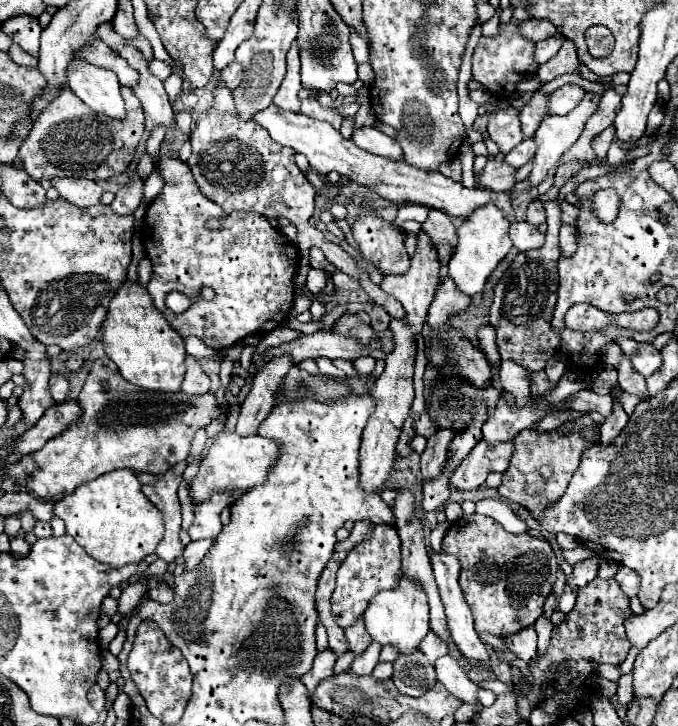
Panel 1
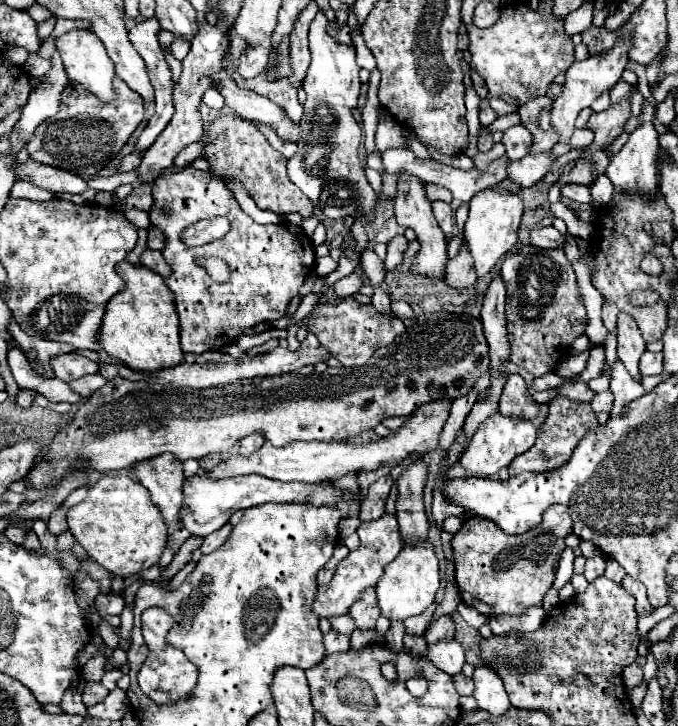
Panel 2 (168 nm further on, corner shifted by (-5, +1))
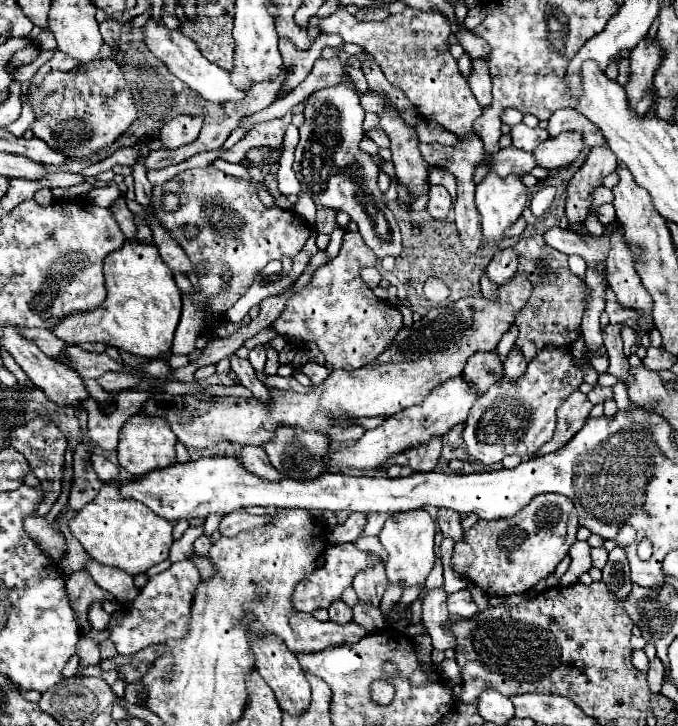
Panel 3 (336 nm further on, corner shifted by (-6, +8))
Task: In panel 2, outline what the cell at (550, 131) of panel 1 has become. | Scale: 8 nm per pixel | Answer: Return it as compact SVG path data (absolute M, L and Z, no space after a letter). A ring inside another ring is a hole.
M617 43L617 47L613 51L609 51L609 55L605 55L601 59L589 57L589 59L585 59L581 63L573 63L567 69L567 79L565 79L563 93L553 101L553 107L551 107L551 129L559 135L559 143L569 143L579 111L585 109L585 107L591 107L591 103L601 93L613 89L617 85L617 81L621 79L621 73L625 69L625 65L627 65L625 43Z

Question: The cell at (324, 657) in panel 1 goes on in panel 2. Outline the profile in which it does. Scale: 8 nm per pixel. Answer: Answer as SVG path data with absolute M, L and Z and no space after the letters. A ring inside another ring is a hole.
M333 629L323 637L325 641L325 655L329 657L331 653L345 653L349 651L349 637L343 637L343 635L337 635Z

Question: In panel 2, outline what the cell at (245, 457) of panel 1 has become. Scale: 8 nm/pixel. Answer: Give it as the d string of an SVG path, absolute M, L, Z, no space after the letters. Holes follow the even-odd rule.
M431 401L421 405L415 415L395 433L381 441L373 443L351 443L351 441L293 441L285 447L275 447L269 441L265 441L253 455L243 457L239 453L229 455L225 461L221 461L217 467L213 467L207 475L211 479L225 479L225 477L237 477L237 475L261 475L277 481L303 481L303 483L317 483L317 481L331 481L347 473L363 473L377 469L381 465L397 465L407 455L413 453L427 453L437 447L437 435L441 433L441 427L447 421L451 401Z

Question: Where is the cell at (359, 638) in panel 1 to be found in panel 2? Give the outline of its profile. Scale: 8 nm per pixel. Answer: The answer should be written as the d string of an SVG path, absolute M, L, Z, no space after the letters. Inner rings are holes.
M365 591L365 595L361 595L361 599L349 609L349 615L353 617L357 629L361 631L369 631L375 627L375 621L379 619L379 607L377 607L377 599L375 599L375 591Z

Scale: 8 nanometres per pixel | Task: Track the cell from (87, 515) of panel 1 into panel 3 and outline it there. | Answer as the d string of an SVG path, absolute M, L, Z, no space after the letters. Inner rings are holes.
M104 484L98 496L70 520L70 532L84 546L90 558L98 560L100 564L120 568L130 576L142 574L150 566L164 562L174 542L172 524L156 516L144 504L136 500L124 500L118 484Z

